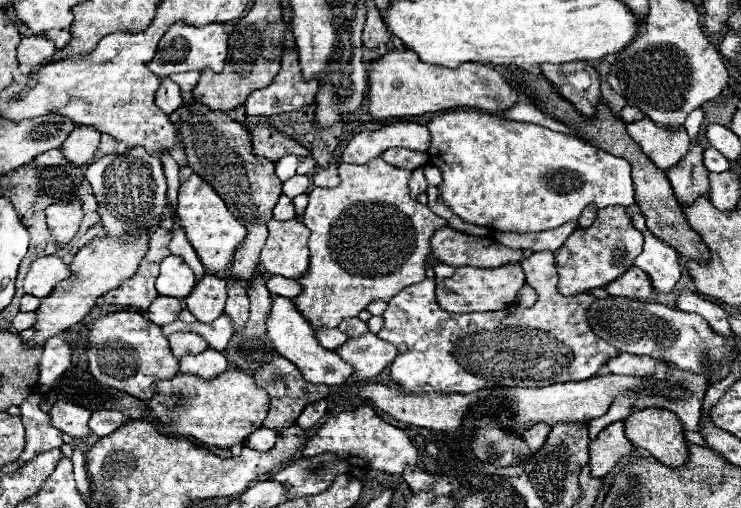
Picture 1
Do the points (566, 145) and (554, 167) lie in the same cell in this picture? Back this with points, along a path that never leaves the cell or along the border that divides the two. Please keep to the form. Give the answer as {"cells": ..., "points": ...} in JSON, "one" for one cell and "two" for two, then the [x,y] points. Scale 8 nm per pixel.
{"cells":"one","points":[[562,156]]}

